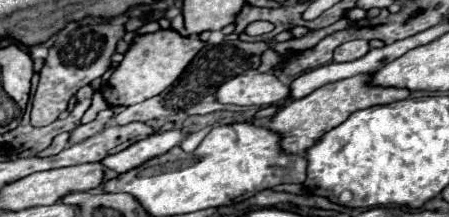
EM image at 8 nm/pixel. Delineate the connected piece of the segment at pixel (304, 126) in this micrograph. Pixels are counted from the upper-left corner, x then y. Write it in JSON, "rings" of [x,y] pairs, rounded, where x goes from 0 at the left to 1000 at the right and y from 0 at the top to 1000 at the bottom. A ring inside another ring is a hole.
{"rings":[[[808,336],[795,355],[777,355],[777,364],[759,364],[746,373],[742,392],[719,392],[715,410],[702,410],[697,429],[688,429],[684,447],[657,456],[653,475],[644,475],[639,493],[630,493],[604,558],[599,594],[617,604],[630,641],[630,696],[635,705],[661,705],[661,714],[679,714],[733,594],[746,594],[751,576],[759,576],[782,521],[831,493],[831,484],[862,484],[862,475],[880,475],[893,456],[906,456],[915,438],[911,410],[889,410],[889,401],[844,401],[826,382],[831,336]]]}

